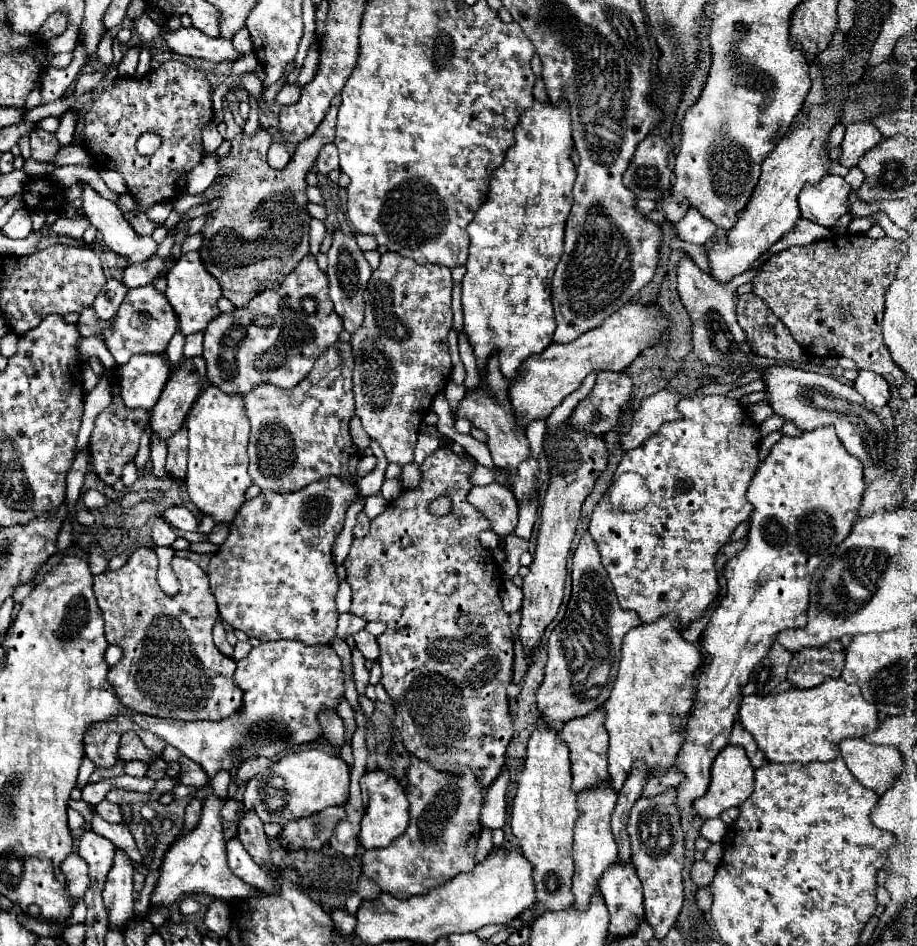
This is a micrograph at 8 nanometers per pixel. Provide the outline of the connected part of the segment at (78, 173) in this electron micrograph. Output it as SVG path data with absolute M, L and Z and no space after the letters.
M67 165L67 167L57 167L53 171L53 179L63 185L63 187L71 187L75 183L85 183L89 185L95 193L99 193L101 197L109 199L111 203L115 203L119 197L117 193L109 191L109 187L103 183L103 179L99 177L97 169L91 169L91 167L81 167L81 165Z

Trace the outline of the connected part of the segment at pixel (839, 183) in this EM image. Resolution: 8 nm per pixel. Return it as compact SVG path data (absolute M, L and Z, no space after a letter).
M827 175L817 185L807 185L799 193L801 215L817 225L831 229L849 209L851 185L837 175Z

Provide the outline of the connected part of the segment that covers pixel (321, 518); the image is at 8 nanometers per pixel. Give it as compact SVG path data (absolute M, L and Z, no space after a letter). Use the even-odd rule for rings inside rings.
M375 457L361 459L357 471L349 479L325 477L299 491L261 491L255 499L243 503L241 511L229 527L229 537L211 557L207 575L209 585L215 595L221 619L233 629L247 633L249 637L265 641L297 639L305 645L325 645L331 643L337 629L337 605L335 595L339 579L335 573L335 561L331 557L331 547L335 537L343 529L345 511L355 501L355 485L375 467ZM325 487L329 489L329 505L325 505Z

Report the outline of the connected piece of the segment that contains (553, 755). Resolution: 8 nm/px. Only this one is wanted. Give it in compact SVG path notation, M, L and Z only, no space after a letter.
M541 719L527 743L527 759L525 769L517 781L517 795L513 799L511 811L511 827L523 849L525 857L533 863L533 883L537 891L537 905L543 911L557 911L573 905L575 897L571 893L571 877L573 877L573 825L577 821L577 793L571 789L571 763L569 751L565 751L563 743L557 741L557 731L549 729Z

